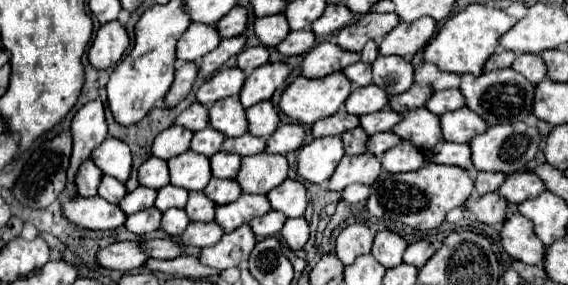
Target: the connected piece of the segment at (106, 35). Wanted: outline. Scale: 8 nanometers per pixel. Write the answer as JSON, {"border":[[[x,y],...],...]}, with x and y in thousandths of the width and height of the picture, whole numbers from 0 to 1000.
{"border":[[[210,70],[188,77],[174,98],[174,112],[157,168],[157,218],[171,246],[202,232],[213,211],[224,161],[227,161],[227,126],[224,126],[224,105],[217,98],[217,84]]]}

